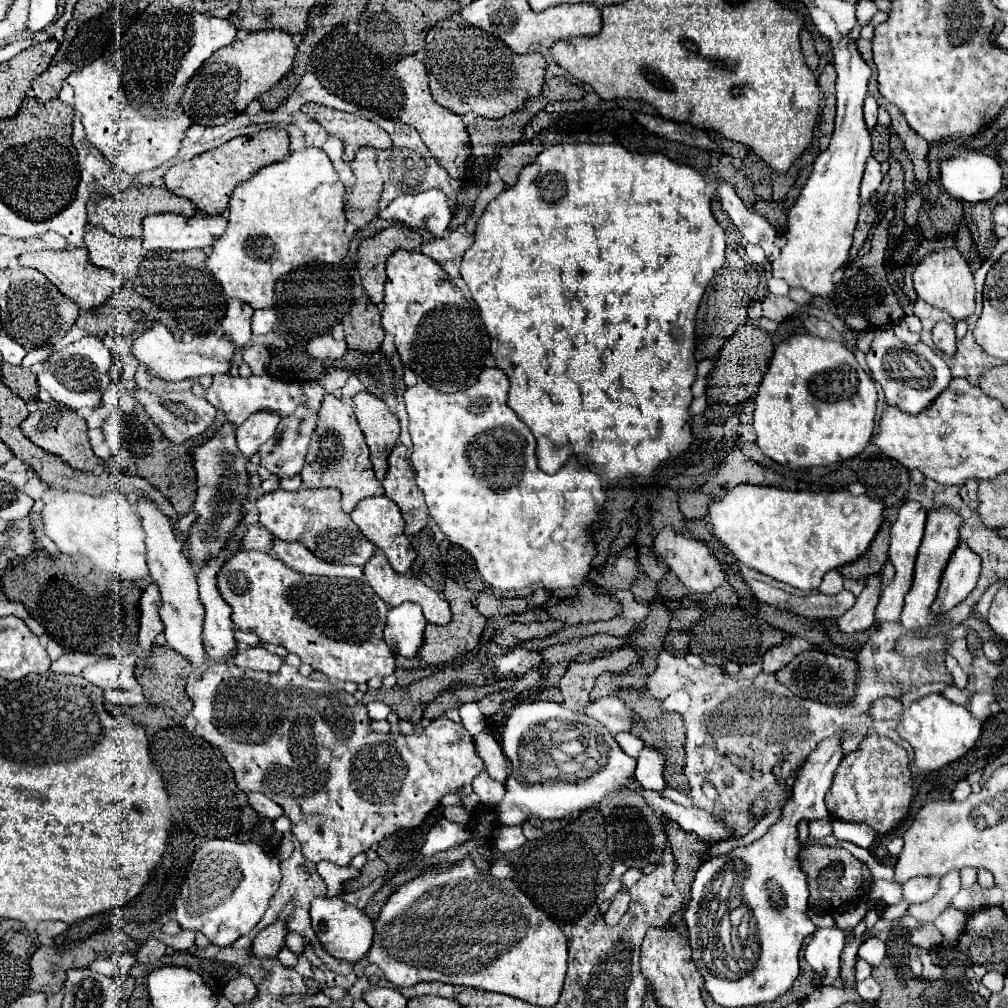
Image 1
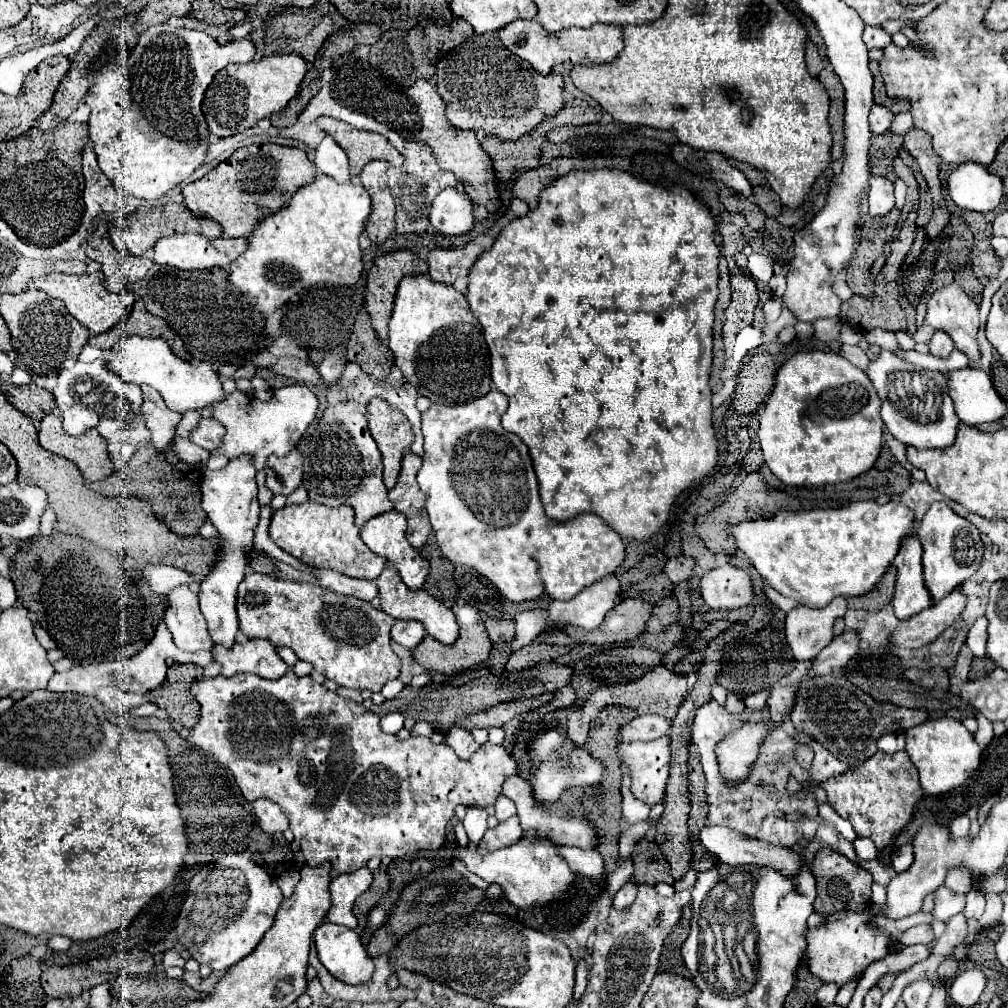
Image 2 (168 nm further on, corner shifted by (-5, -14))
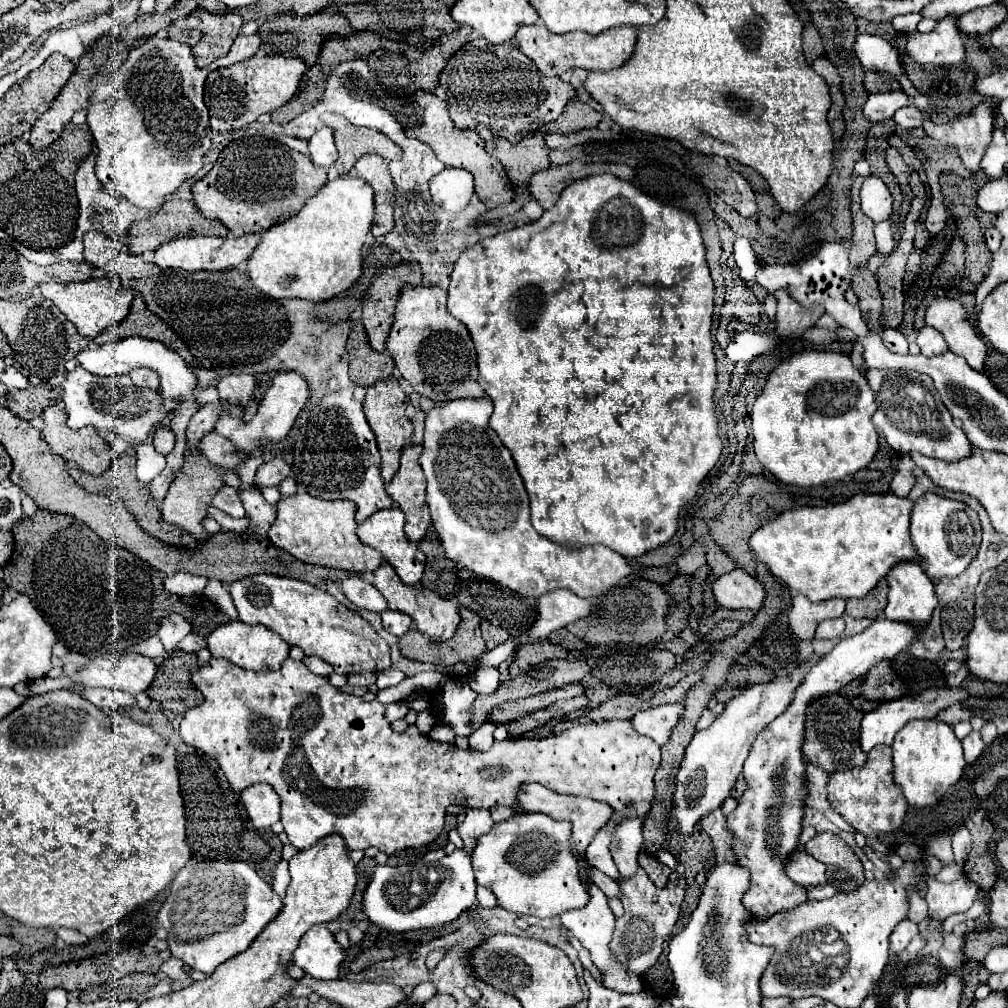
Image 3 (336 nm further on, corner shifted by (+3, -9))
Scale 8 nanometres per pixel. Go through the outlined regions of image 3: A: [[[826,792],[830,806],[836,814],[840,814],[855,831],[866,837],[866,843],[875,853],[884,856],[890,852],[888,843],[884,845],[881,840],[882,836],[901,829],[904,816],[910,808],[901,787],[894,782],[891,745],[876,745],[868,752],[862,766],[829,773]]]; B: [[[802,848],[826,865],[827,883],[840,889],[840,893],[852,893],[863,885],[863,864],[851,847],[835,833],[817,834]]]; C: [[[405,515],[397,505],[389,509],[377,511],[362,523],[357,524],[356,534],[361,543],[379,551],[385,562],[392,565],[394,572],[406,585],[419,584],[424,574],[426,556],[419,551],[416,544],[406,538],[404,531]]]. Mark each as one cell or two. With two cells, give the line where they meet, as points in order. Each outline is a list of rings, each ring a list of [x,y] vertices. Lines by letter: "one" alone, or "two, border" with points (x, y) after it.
A: one
B: one
C: one

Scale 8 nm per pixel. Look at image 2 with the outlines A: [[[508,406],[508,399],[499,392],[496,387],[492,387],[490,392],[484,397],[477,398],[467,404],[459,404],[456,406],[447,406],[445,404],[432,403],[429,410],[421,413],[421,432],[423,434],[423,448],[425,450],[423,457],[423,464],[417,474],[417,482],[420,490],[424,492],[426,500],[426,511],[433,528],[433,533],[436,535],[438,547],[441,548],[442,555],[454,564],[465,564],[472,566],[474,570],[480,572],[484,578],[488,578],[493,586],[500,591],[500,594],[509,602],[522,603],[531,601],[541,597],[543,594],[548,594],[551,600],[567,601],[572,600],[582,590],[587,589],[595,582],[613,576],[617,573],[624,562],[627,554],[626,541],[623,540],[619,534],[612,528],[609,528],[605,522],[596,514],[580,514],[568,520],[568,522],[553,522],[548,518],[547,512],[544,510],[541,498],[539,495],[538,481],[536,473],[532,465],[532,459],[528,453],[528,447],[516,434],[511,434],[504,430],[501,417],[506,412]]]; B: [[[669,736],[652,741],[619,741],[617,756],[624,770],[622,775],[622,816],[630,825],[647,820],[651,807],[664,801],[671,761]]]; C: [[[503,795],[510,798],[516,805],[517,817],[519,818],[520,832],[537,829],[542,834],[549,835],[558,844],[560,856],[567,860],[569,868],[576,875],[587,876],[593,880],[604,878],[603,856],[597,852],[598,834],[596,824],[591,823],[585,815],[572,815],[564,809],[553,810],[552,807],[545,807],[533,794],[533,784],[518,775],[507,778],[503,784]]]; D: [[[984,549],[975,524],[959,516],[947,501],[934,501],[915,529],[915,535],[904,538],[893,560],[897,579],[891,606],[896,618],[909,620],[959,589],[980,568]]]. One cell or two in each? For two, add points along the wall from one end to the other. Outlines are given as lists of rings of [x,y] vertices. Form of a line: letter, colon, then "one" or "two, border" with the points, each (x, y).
A: one
B: two, border (624, 772), (630, 777), (629, 790), (631, 793), (638, 800), (642, 800), (651, 806)
C: two, border (558, 845), (577, 847), (596, 849)
D: two, border (915, 534), (922, 549), (921, 566), (924, 584), (934, 602)

